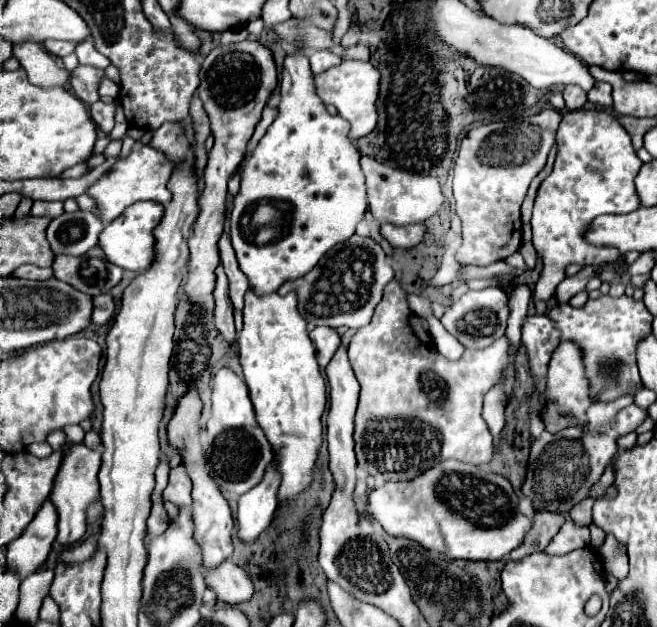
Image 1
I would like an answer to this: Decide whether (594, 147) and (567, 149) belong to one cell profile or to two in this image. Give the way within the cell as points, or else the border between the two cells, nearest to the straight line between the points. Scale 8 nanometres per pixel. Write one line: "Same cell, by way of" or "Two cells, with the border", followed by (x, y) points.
Same cell, by way of (581, 146)

